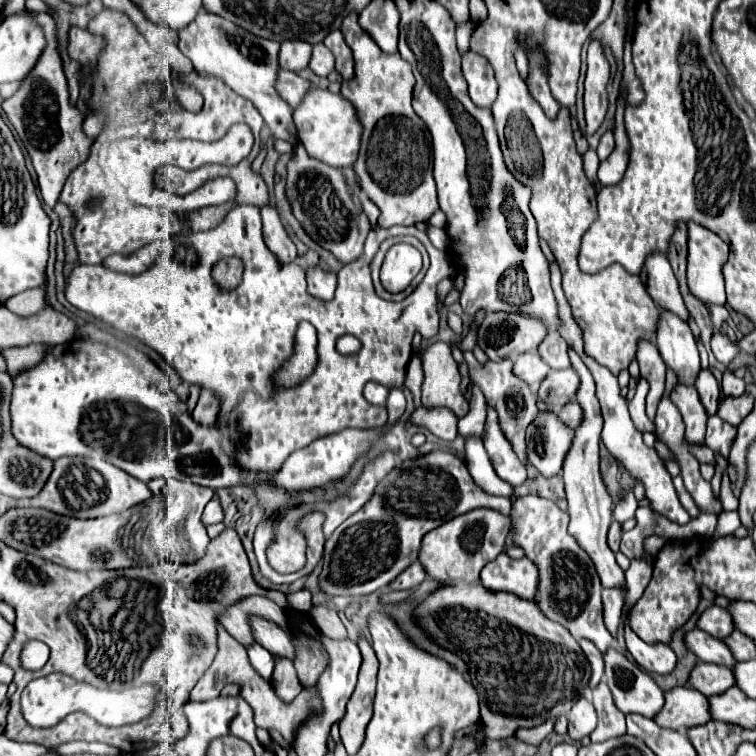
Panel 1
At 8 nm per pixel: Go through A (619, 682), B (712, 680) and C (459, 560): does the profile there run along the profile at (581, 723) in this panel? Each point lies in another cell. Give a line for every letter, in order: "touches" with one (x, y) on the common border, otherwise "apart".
A: apart
B: apart
C: touches (573, 702)

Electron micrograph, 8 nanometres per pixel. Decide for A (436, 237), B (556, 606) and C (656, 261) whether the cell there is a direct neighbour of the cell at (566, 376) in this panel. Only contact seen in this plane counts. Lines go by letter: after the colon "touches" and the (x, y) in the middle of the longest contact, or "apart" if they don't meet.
A: apart
B: apart
C: apart

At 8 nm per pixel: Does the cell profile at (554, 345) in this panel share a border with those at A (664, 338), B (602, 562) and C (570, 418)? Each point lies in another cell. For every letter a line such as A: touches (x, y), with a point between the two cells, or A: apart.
A: apart
B: touches (568, 355)
C: apart

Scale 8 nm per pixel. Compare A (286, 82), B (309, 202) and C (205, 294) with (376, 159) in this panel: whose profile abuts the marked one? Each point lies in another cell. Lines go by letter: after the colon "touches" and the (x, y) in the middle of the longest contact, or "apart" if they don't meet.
A: apart
B: touches (357, 180)
C: touches (394, 225)

